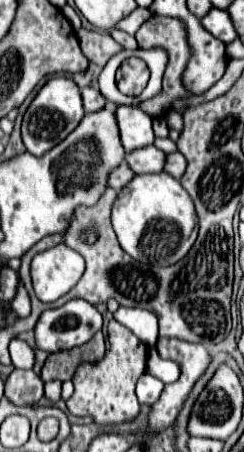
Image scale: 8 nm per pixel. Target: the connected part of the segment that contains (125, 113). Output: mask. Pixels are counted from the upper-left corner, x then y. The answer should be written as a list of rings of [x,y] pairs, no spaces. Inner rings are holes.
[[[118,106],[116,122],[122,138],[124,150],[132,152],[140,146],[150,146],[154,142],[152,118],[142,112],[138,106]]]

